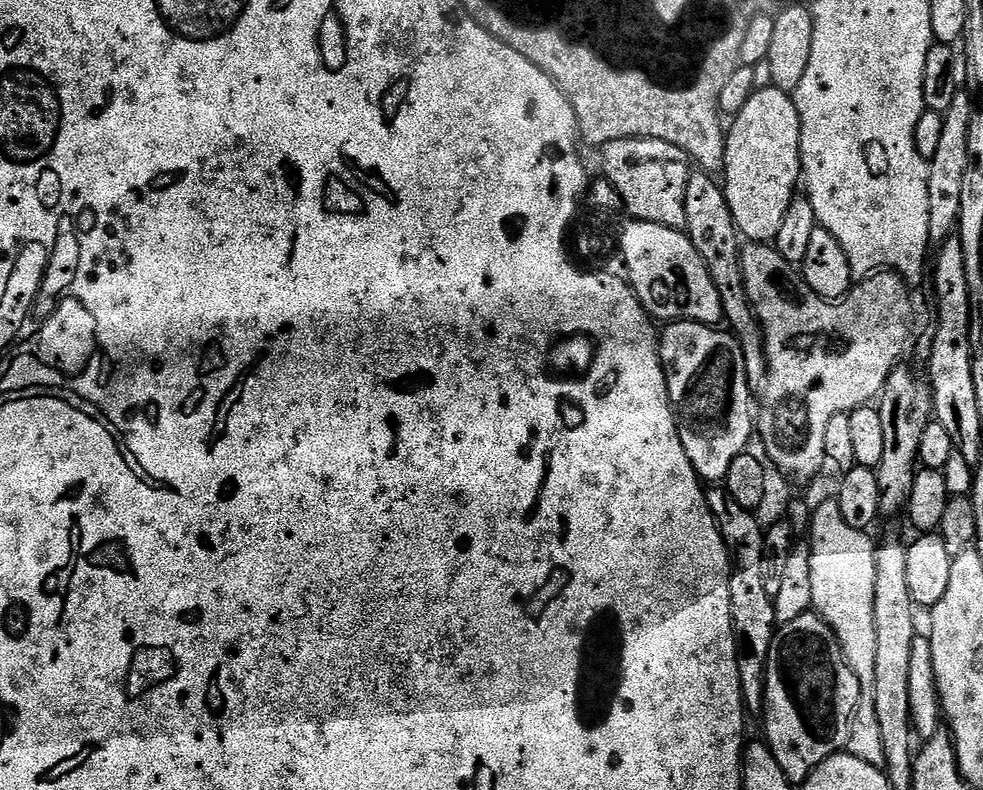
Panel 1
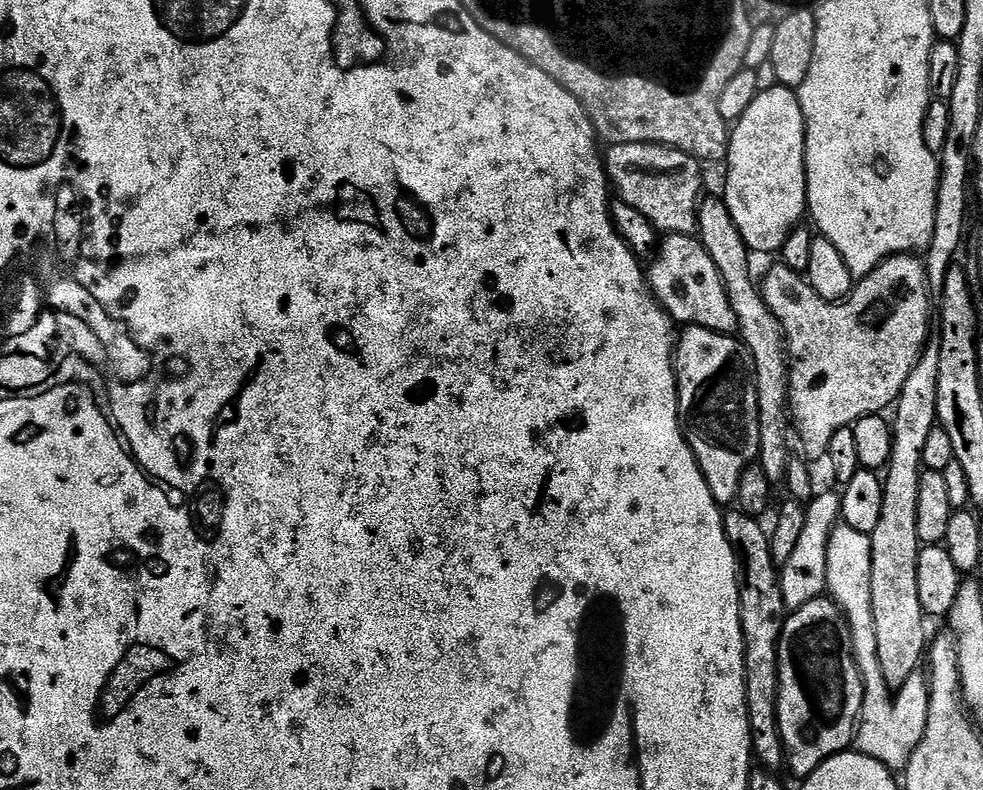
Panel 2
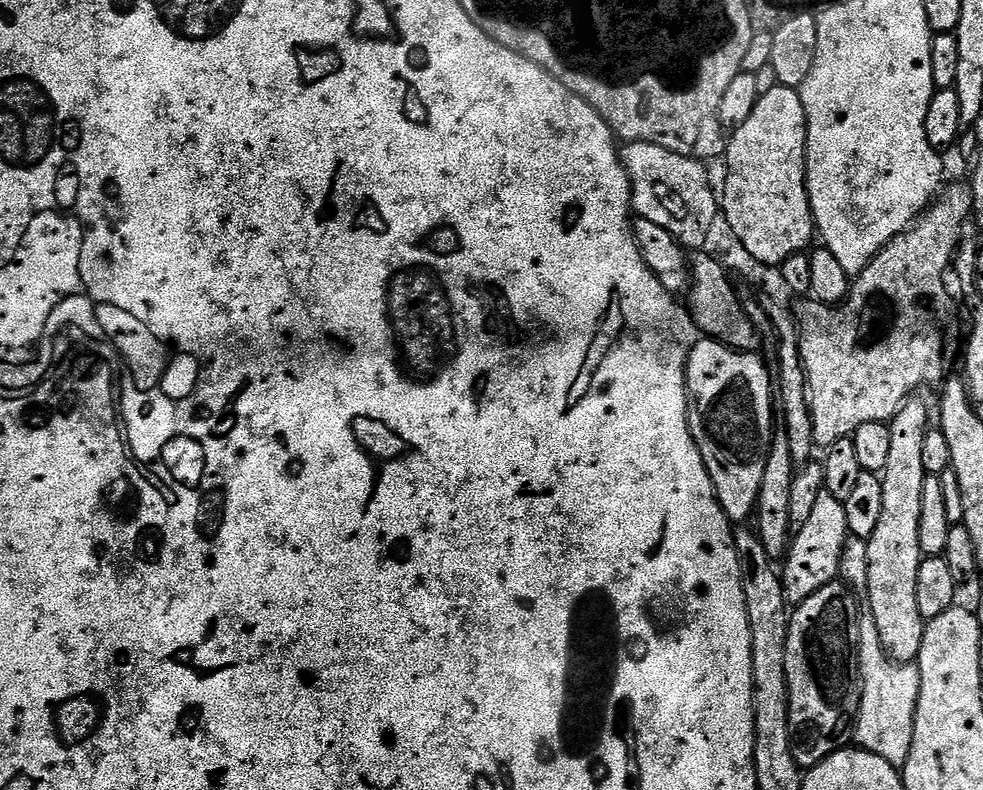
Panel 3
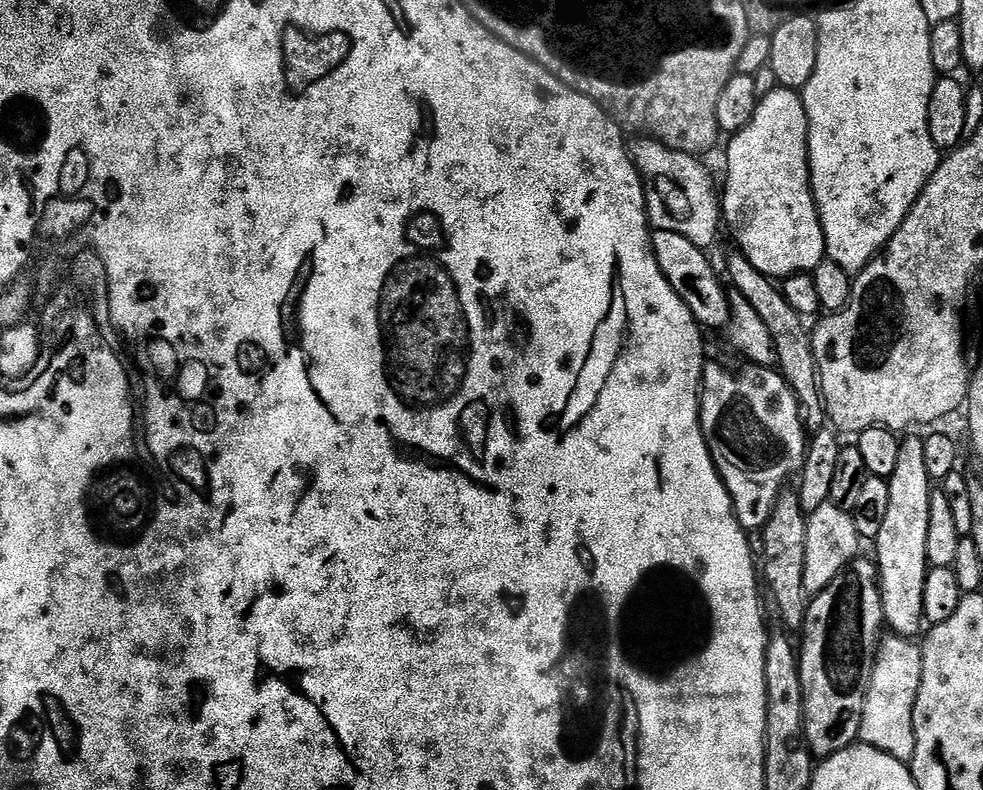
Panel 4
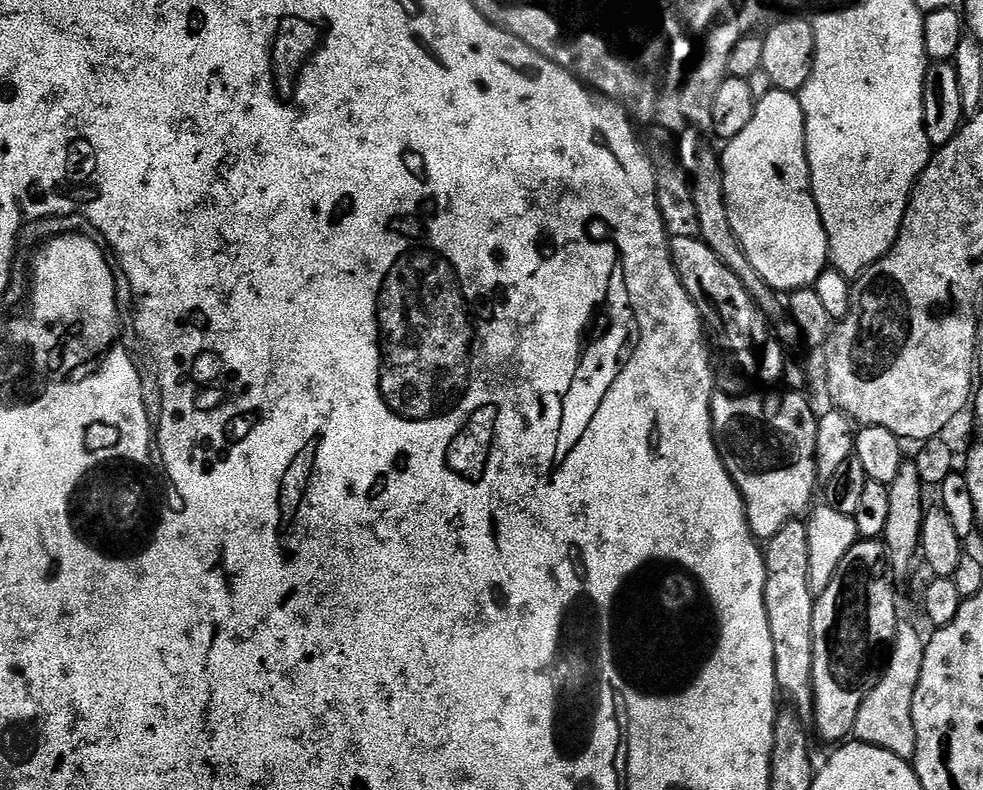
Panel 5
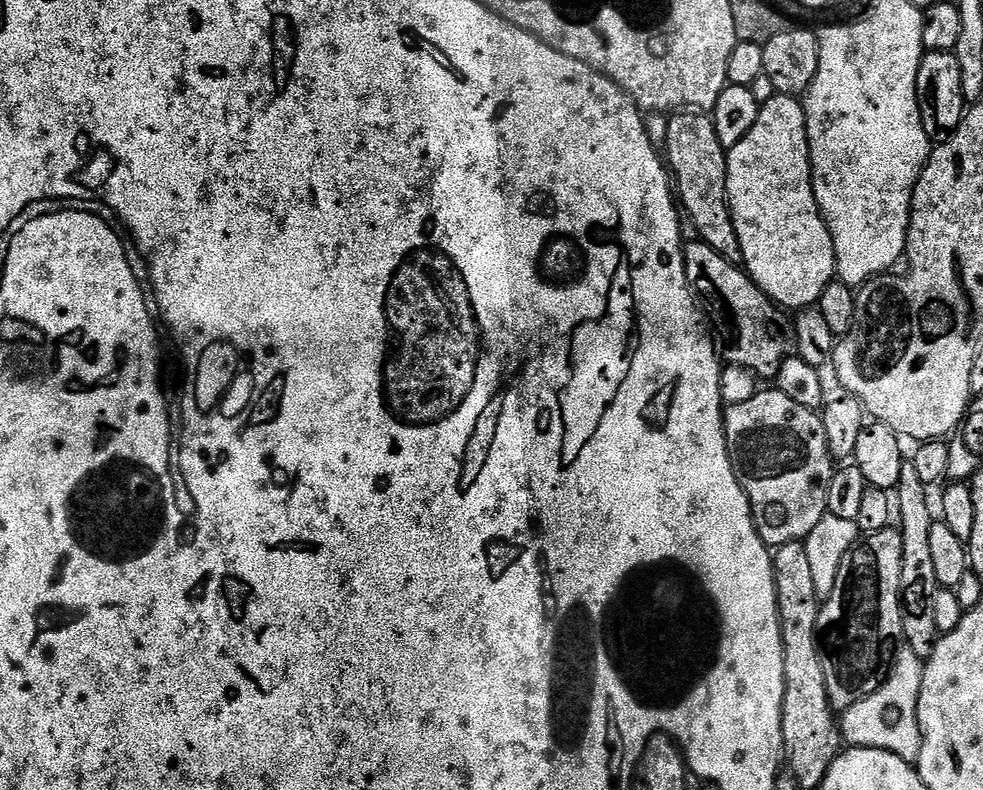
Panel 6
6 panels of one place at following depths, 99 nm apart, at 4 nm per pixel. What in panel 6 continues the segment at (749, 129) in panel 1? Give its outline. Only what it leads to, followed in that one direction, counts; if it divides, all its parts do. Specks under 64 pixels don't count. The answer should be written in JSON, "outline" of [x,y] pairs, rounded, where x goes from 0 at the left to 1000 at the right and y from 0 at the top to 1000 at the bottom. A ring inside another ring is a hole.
{"outline":[[[791,119],[783,124],[783,129],[773,134],[771,154],[767,154],[763,170],[759,170],[751,185],[740,189],[740,194],[741,259],[747,291],[751,291],[751,306],[755,306],[756,338],[781,378],[788,380],[795,391],[815,392],[833,386],[840,362],[847,358],[850,349],[850,318],[828,251],[817,130],[809,122]]]}

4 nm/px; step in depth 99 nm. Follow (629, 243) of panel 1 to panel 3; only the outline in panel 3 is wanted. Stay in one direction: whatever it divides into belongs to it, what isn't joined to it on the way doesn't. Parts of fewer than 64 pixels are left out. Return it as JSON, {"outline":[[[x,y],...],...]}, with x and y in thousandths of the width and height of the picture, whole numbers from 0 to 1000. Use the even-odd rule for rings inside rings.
{"outline":[[[708,316],[702,324],[702,363],[699,366],[699,389],[702,391],[702,405],[713,415],[713,422],[734,430],[750,441],[752,446],[769,446],[775,427],[769,419],[767,408],[757,399],[754,376],[749,376],[749,365],[741,356],[742,341],[726,324],[720,324],[715,316]]]}

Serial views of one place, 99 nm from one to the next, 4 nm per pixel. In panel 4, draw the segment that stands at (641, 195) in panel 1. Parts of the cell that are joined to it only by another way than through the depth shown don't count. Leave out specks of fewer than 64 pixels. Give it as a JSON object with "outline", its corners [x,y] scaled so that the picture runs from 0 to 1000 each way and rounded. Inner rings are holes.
{"outline":[[[650,173],[648,181],[642,186],[643,204],[650,215],[655,233],[655,249],[658,252],[660,282],[666,290],[683,291],[695,300],[701,301],[706,311],[720,316],[730,299],[730,289],[734,286],[734,263],[730,243],[719,215],[712,208],[709,199],[694,191],[686,191],[668,177],[659,173]]]}

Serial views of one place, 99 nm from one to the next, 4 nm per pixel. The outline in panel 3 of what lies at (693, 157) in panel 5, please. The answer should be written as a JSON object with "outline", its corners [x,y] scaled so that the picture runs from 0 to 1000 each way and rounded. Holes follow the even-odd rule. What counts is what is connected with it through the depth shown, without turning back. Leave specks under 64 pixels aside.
{"outline":[[[776,376],[775,384],[783,408],[789,415],[788,439],[793,453],[793,476],[791,471],[791,504],[798,509],[798,537],[796,546],[804,559],[804,575],[812,590],[817,590],[827,581],[826,571],[832,563],[828,554],[826,513],[824,510],[824,487],[822,472],[818,468],[818,454],[814,451],[814,418],[810,409],[807,391],[801,385],[791,382],[787,376]]]}

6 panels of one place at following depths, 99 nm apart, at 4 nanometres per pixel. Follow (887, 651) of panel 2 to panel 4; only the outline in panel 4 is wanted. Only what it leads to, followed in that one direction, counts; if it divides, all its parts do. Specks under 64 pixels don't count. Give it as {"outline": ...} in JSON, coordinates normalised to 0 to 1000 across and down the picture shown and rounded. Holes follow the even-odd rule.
{"outline":[[[935,551],[927,552],[917,556],[909,600],[902,604],[905,641],[901,644],[897,671],[893,671],[889,685],[889,708],[900,791],[913,805],[932,808],[937,804],[936,790],[941,789],[938,747],[946,718],[942,706],[942,675],[946,671],[946,630],[950,609],[942,600],[939,556]]]}

